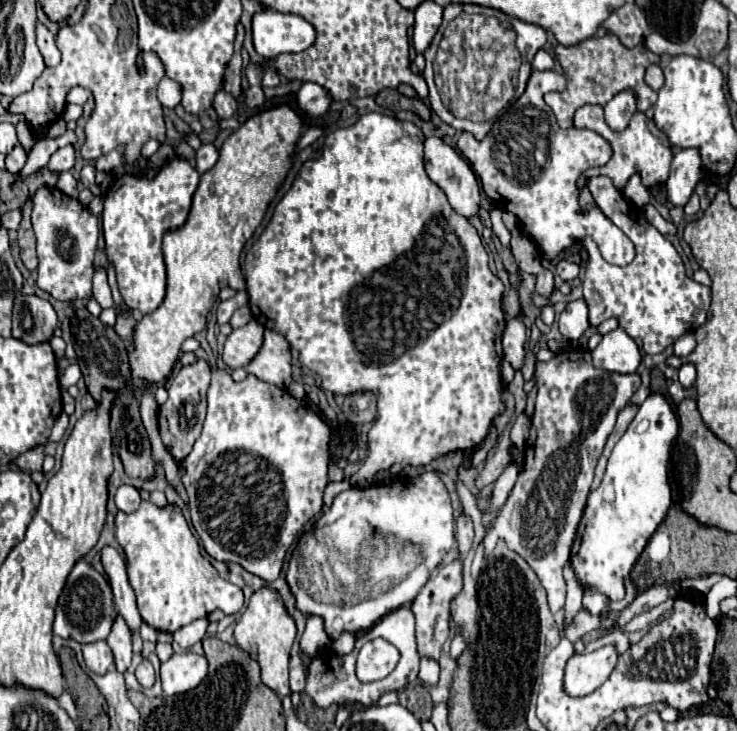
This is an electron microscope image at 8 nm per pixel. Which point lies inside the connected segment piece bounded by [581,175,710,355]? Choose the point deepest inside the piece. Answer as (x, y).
(653, 300)

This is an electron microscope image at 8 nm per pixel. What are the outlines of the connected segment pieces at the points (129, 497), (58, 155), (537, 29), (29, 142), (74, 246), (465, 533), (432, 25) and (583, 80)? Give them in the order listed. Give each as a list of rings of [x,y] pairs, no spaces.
[[[122,485],[118,491],[116,491],[116,507],[124,513],[134,513],[140,505],[140,493],[136,487],[132,485]]]
[[[66,145],[66,147],[58,149],[58,151],[50,157],[50,161],[48,161],[46,169],[48,169],[48,171],[52,171],[52,173],[70,171],[70,169],[74,167],[74,159],[76,159],[74,147],[72,147],[72,145]]]
[[[510,19],[510,23],[514,25],[514,31],[518,33],[518,49],[522,53],[522,67],[520,67],[520,93],[524,93],[524,83],[528,81],[530,77],[530,71],[532,71],[532,59],[534,55],[544,47],[546,43],[546,31],[540,27],[540,25],[532,25],[532,23],[524,23],[520,19]]]
[[[18,123],[18,125],[16,125],[16,131],[18,131],[18,145],[24,147],[26,153],[30,153],[32,145],[36,143],[36,135],[34,135],[34,131],[30,129],[28,123]]]
[[[40,187],[34,195],[32,228],[38,253],[38,287],[58,301],[92,297],[94,253],[98,243],[98,219],[78,201],[56,187]]]
[[[462,513],[462,515],[456,519],[456,543],[458,543],[458,549],[460,549],[460,555],[462,555],[462,557],[470,551],[472,541],[474,541],[472,519]]]
[[[424,1],[422,5],[416,7],[414,31],[412,31],[412,45],[414,45],[416,53],[426,51],[426,47],[430,45],[432,37],[436,35],[440,23],[442,23],[442,7],[440,5],[436,5],[432,1]]]
[[[608,33],[602,37],[586,39],[574,47],[558,45],[556,59],[560,61],[560,65],[564,69],[564,77],[566,77],[568,85],[566,85],[566,91],[562,91],[562,93],[544,95],[544,101],[552,107],[560,127],[566,127],[566,129],[572,127],[572,117],[578,107],[582,107],[586,103],[606,105],[620,91],[634,91],[636,101],[638,101],[636,103],[638,111],[646,111],[648,107],[652,107],[656,103],[656,91],[644,83],[644,71],[648,65],[656,63],[656,55],[652,51],[644,49],[642,45],[628,49],[618,41],[616,35]]]

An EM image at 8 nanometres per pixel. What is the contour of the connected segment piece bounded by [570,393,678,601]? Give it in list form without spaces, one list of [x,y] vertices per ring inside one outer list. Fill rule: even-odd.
[[[660,393],[648,395],[628,431],[612,449],[600,487],[588,497],[570,561],[578,581],[584,587],[604,591],[610,601],[624,597],[624,579],[670,507],[668,457],[676,435],[678,419],[666,397]],[[606,485],[612,485],[612,501],[606,499]]]

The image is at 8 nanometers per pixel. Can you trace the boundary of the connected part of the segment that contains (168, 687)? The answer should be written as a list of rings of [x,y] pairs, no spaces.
[[[174,653],[160,667],[160,679],[166,695],[178,695],[192,691],[208,673],[208,661],[196,653]]]

